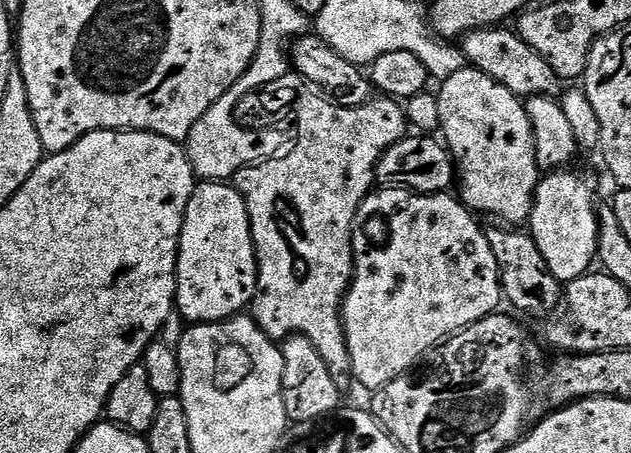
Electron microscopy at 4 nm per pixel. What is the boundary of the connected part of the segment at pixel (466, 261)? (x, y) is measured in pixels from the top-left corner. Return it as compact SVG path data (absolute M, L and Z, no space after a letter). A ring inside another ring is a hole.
M387 187L377 189L377 192L366 194L364 201L359 205L357 216L353 222L353 282L349 285L349 292L345 294L341 308L341 323L345 326L345 340L347 349L351 353L351 369L353 378L359 384L369 387L370 392L379 390L383 385L395 381L404 371L410 371L420 359L438 343L444 343L450 335L457 334L464 327L469 327L475 321L486 319L502 306L501 274L495 261L495 253L491 253L491 245L485 236L486 228L477 224L478 216L470 211L460 198L452 194L418 195L415 191L404 191L402 187ZM389 219L389 231L381 227L381 223Z

